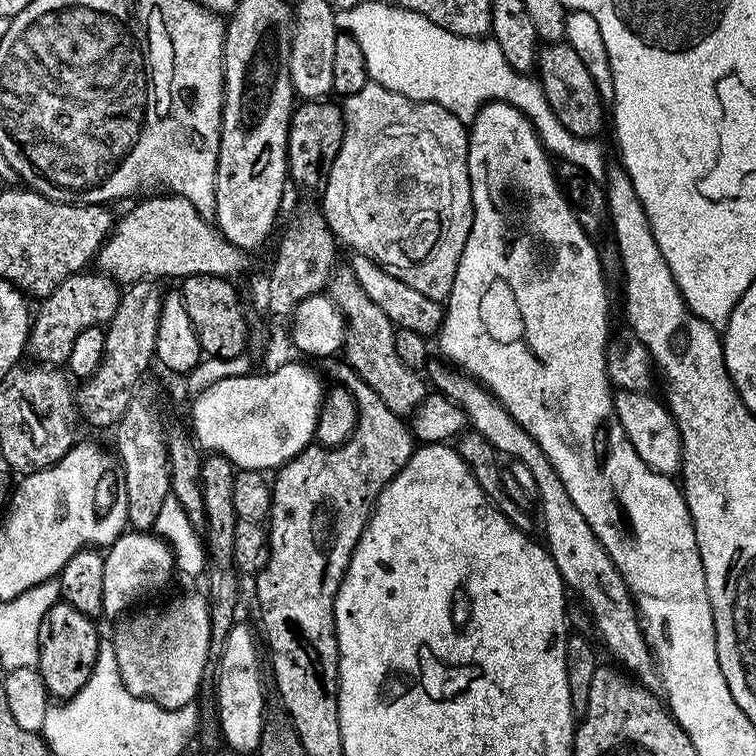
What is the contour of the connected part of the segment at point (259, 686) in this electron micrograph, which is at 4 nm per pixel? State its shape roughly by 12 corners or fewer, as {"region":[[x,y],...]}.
{"region":[[238,622],[214,681],[223,743],[255,753],[266,713],[256,636]]}

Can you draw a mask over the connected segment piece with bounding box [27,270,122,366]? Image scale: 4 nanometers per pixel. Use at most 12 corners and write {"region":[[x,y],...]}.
{"region":[[75,272],[39,301],[31,359],[67,365],[74,338],[107,325],[121,285]]}

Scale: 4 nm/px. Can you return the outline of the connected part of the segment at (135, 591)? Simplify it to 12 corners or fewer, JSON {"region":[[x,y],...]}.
{"region":[[125,531],[107,545],[105,617],[123,617],[174,575],[160,536]]}

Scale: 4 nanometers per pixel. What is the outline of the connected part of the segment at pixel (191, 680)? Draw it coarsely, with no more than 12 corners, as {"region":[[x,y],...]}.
{"region":[[207,599],[125,615],[110,636],[126,690],[193,703],[212,637]]}

